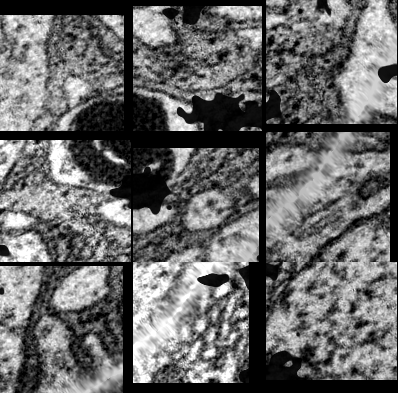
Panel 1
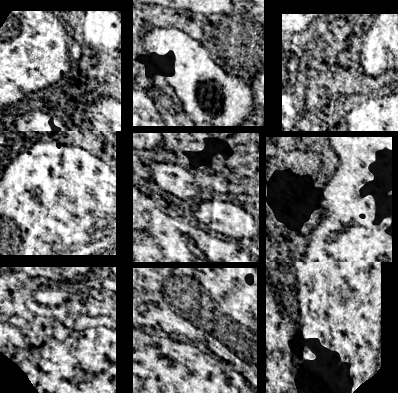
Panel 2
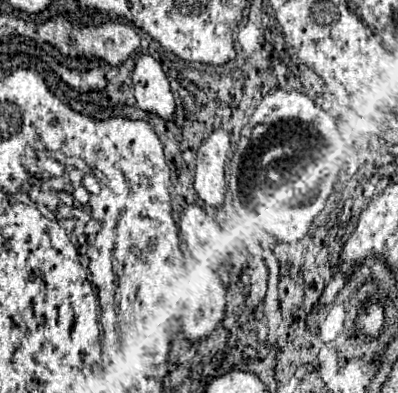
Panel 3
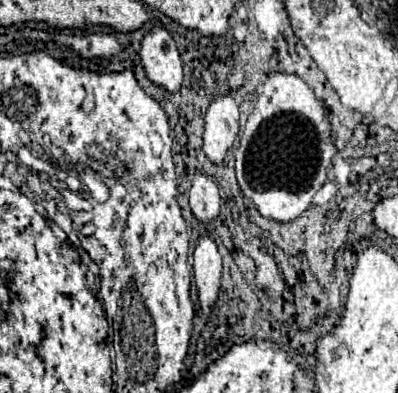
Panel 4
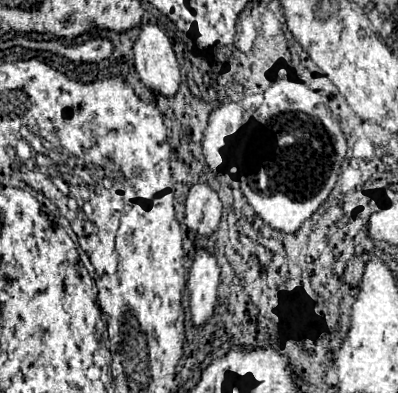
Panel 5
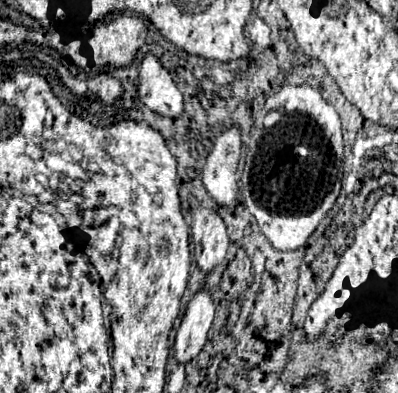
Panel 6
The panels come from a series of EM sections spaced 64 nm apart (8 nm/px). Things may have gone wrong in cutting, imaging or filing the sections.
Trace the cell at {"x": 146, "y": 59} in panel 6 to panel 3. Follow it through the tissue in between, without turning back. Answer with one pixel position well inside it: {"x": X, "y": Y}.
{"x": 152, "y": 87}

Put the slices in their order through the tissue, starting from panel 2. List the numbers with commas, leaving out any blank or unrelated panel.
2, 4, 5, 1, 3, 6

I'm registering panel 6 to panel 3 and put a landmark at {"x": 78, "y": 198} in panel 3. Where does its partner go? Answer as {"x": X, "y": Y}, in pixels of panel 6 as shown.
{"x": 75, "y": 193}

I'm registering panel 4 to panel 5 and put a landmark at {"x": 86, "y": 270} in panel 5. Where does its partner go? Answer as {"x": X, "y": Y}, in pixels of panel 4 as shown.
{"x": 87, "y": 266}

